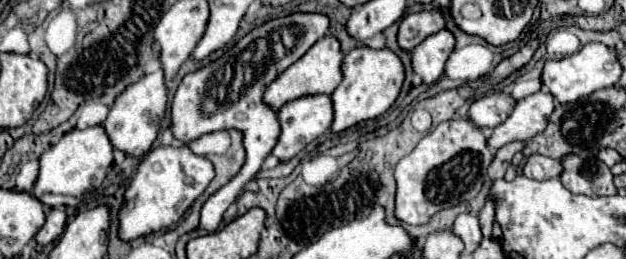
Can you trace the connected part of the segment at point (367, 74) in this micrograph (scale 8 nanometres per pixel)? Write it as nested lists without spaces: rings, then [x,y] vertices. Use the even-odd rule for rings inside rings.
[[[355,47],[343,57],[343,79],[339,87],[331,93],[333,99],[333,123],[331,131],[339,133],[345,131],[361,121],[381,117],[397,99],[401,85],[405,79],[401,59],[389,49],[369,49],[369,47]]]

